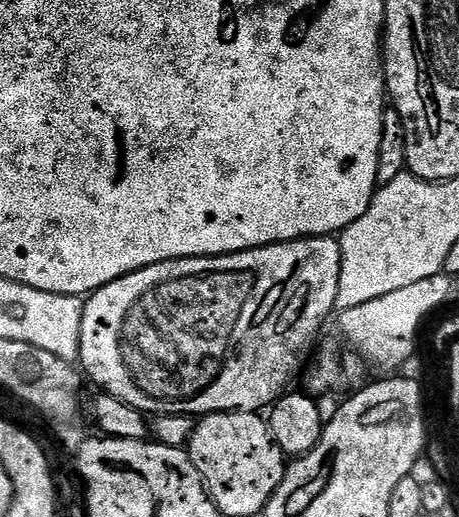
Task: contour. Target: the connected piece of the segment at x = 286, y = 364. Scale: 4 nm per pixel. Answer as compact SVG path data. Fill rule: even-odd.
M333 235L301 237L298 241L264 245L258 249L248 249L242 253L231 253L224 257L181 257L177 261L155 263L151 267L115 279L104 285L102 289L96 289L95 292L88 294L83 311L83 327L81 328L80 368L88 380L90 377L98 385L96 388L100 392L109 393L115 399L135 407L140 413L146 415L163 417L187 415L194 419L200 419L208 417L211 413L257 413L268 410L270 406L280 401L286 390L292 386L289 384L292 383L293 376L297 372L300 374L306 368L307 362L318 344L317 336L320 335L325 320L332 313L334 316L337 309L337 296L339 295L340 270L341 243Z

